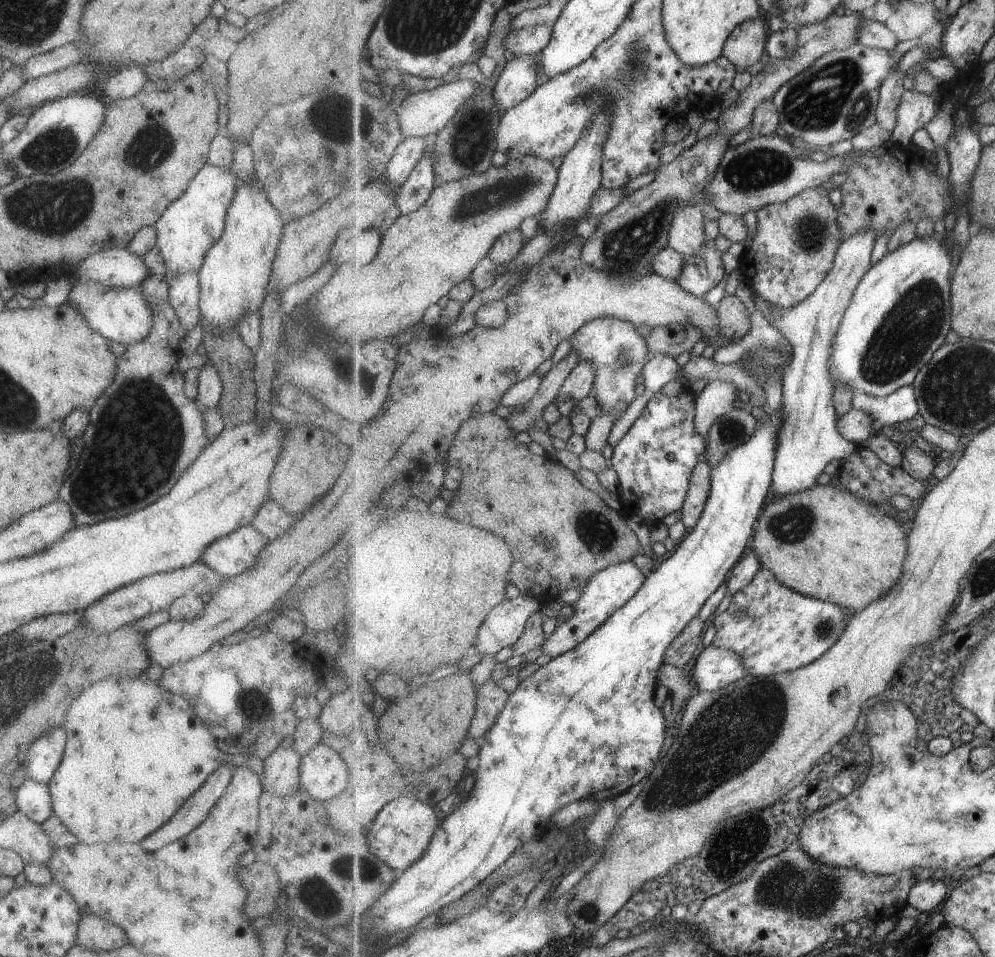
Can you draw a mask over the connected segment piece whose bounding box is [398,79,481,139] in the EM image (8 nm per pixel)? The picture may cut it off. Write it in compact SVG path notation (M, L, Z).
M455 80L448 85L439 86L431 91L412 93L404 103L398 105L401 125L405 138L435 137L443 128L447 127L451 118L456 116L460 107L477 91L481 84L474 80Z

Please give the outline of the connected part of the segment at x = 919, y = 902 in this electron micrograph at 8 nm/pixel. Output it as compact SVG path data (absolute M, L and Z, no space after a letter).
M934 878L918 880L911 890L910 904L929 915L942 910L950 895L950 888L944 881Z

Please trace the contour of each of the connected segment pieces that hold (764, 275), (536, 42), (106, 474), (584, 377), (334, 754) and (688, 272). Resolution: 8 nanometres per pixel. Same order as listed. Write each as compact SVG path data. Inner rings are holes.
M816 187L798 193L798 196L786 202L765 206L757 213L759 227L751 246L755 254L748 254L748 258L754 258L753 262L750 262L750 268L756 268L757 273L750 282L754 284L755 294L762 295L779 309L795 307L812 296L835 268L839 249L844 244L838 224L840 212L830 200L829 188Z
M550 25L529 26L519 30L513 30L507 38L507 50L520 55L532 55L536 57L554 38L554 27Z
M162 301L151 309L153 325L150 334L140 342L127 345L126 352L117 358L116 380L90 410L82 458L60 490L60 499L70 506L77 526L120 519L157 502L178 483L210 442L205 433L205 418L195 400L186 396L184 375L178 368L182 355L180 342L187 332L171 304Z
M582 361L572 371L566 384L562 387L559 400L568 400L568 398L578 401L590 397L592 390L595 389L595 380L597 370L593 361Z
M323 741L301 756L301 788L314 799L327 802L340 794L351 780L350 768L335 743Z
M707 218L708 243L700 255L690 255L685 263L685 271L678 282L692 294L703 297L714 290L726 278L726 266L717 248L717 238L721 235L719 219Z

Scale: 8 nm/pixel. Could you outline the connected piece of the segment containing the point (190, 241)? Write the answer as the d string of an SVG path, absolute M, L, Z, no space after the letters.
M206 163L191 180L186 192L177 198L156 221L157 246L162 253L166 276L198 272L213 244L223 235L227 212L239 186L239 178L224 167Z

